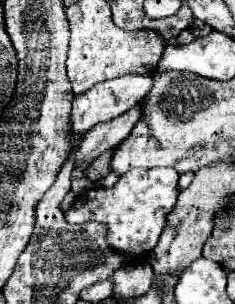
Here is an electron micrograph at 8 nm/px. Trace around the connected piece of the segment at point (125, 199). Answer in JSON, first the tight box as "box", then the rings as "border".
{"box":[65,169,179,257],"border":[[[131,169],[121,175],[119,183],[111,189],[91,189],[75,199],[71,209],[65,213],[67,223],[105,223],[107,229],[115,231],[115,249],[127,255],[145,257],[157,245],[159,235],[167,223],[167,213],[173,209],[179,189],[179,175],[175,169]]]}

